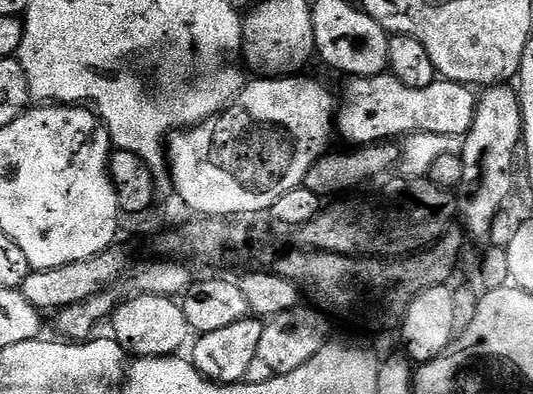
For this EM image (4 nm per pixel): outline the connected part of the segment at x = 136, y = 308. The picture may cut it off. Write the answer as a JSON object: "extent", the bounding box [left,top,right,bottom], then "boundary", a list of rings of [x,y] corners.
{"extent":[108,294,191,358],"boundary":[[[134,294],[127,302],[119,301],[108,319],[114,341],[119,342],[135,358],[169,358],[191,337],[188,320],[184,320],[181,305],[164,294]]]}

